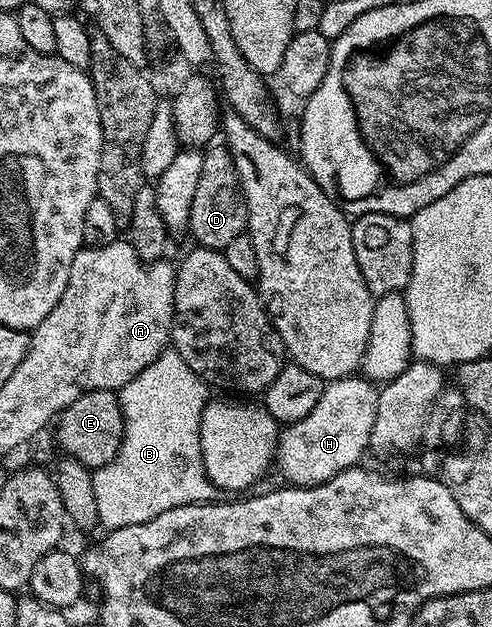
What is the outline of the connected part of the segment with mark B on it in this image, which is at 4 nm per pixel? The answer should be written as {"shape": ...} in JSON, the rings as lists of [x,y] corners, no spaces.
{"shape":[[[166,350],[158,358],[154,358],[154,362],[150,362],[150,366],[146,366],[146,370],[142,370],[142,374],[138,374],[138,378],[130,378],[130,382],[126,382],[126,386],[119,389],[118,395],[120,397],[120,405],[122,406],[122,414],[124,415],[122,446],[109,464],[95,469],[92,473],[94,478],[94,502],[98,502],[98,518],[101,525],[108,530],[121,528],[122,526],[134,526],[142,522],[150,522],[154,518],[158,518],[158,514],[166,514],[166,510],[174,510],[178,506],[207,504],[215,501],[218,496],[218,489],[213,486],[206,474],[204,463],[202,462],[202,446],[200,445],[202,414],[210,399],[209,385],[201,380],[198,374],[194,374],[194,370],[190,370],[190,366],[186,366],[186,362],[182,362],[182,358],[177,352]]]}

